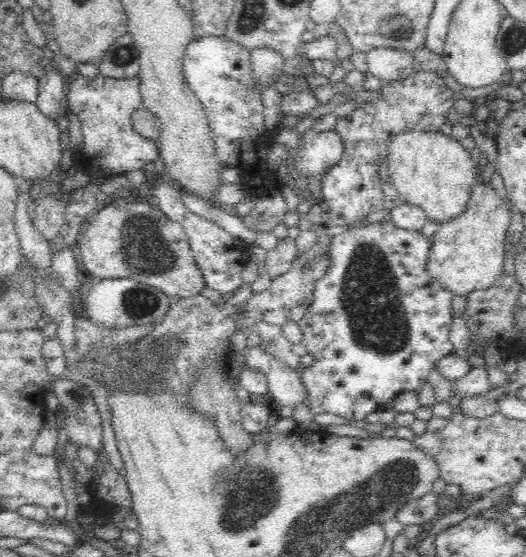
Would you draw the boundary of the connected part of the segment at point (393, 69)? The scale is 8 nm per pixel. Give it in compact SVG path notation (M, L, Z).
M376 48L366 55L368 72L383 83L404 80L416 71L412 54L404 49Z

